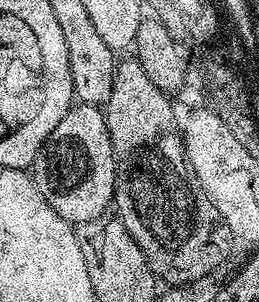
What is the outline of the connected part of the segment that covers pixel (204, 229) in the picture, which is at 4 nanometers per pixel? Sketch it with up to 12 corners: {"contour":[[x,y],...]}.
{"contour":[[134,58],[102,105],[115,215],[165,285],[228,259],[169,97]]}

